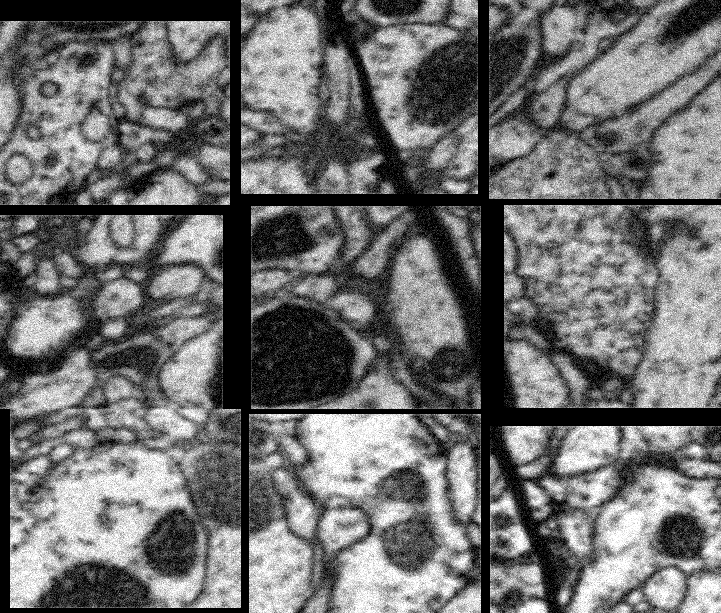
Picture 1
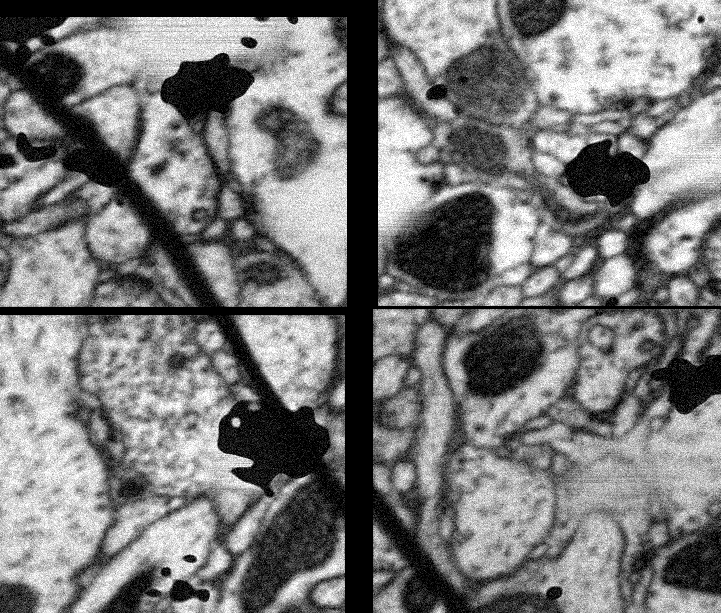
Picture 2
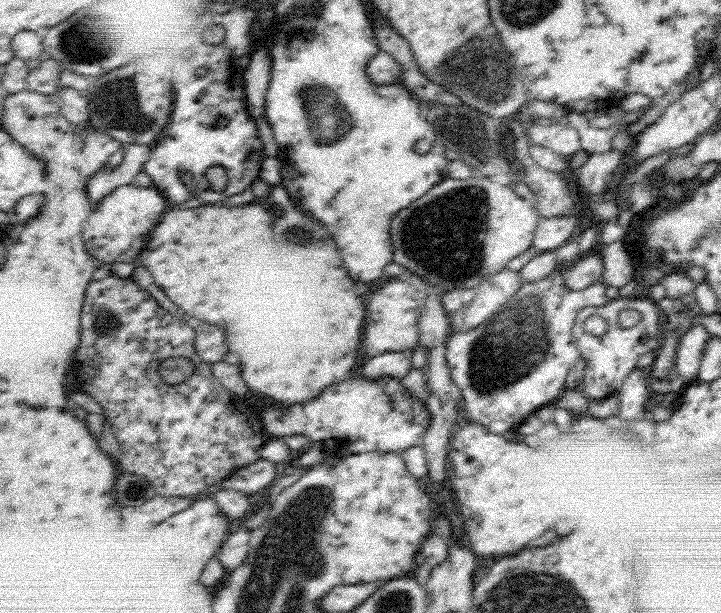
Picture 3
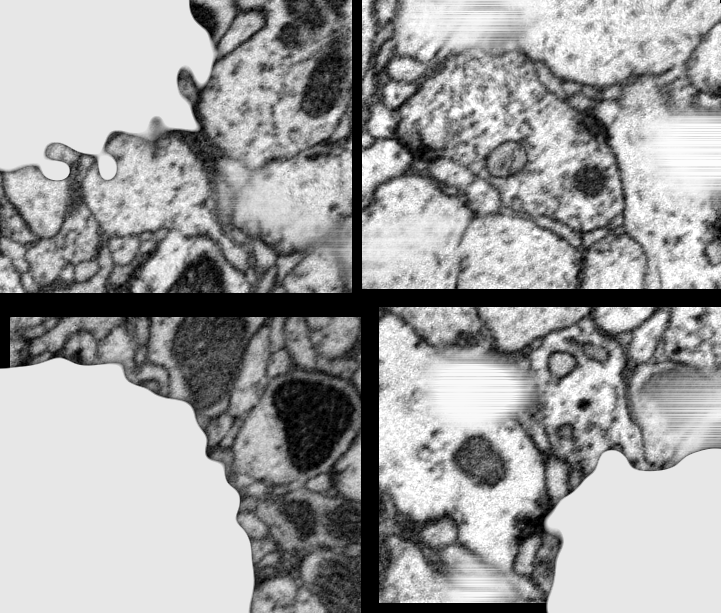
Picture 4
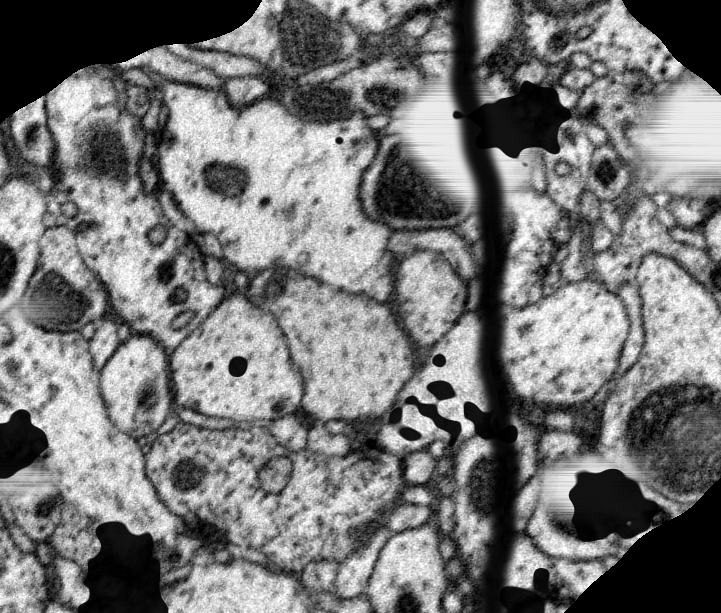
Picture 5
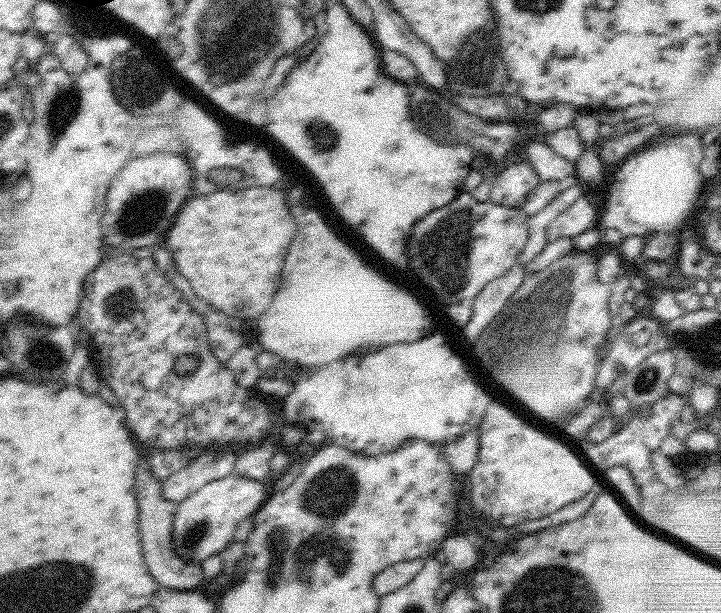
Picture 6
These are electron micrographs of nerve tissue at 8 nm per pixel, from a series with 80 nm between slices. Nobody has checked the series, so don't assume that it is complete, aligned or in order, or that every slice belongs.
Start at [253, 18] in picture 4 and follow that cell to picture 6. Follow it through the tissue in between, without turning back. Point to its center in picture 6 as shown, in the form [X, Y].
[396, 576]

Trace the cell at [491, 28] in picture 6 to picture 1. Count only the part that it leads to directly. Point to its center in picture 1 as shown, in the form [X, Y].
[257, 578]

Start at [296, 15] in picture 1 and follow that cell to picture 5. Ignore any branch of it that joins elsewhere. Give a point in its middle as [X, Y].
[561, 349]

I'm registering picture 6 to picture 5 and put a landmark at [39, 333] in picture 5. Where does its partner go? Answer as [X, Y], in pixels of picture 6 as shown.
[105, 97]

